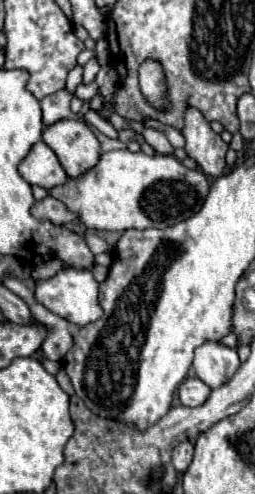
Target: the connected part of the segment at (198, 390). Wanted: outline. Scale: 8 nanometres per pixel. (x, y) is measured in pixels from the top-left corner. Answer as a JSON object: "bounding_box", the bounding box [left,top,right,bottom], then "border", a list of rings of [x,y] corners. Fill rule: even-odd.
{"bounding_box":[178,378,210,406],"border":[[[186,378],[178,386],[178,400],[184,406],[200,406],[206,402],[206,396],[210,396],[210,388],[200,378]]]}

